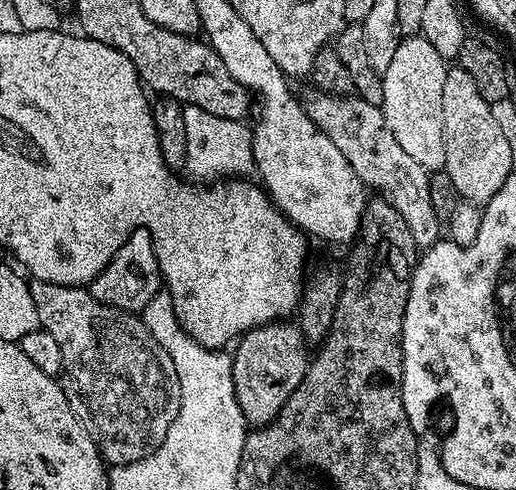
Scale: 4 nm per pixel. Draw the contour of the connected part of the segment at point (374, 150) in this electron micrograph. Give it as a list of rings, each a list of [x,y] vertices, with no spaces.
[[[310,88],[306,94],[300,95],[301,104],[307,116],[326,134],[343,152],[347,164],[355,168],[355,176],[370,191],[378,192],[389,202],[411,228],[411,236],[415,236],[415,244],[419,248],[428,248],[442,241],[443,219],[435,216],[435,207],[431,205],[431,188],[429,187],[430,171],[423,168],[402,148],[399,140],[387,128],[385,114],[380,106],[356,96],[328,94],[326,90]]]

